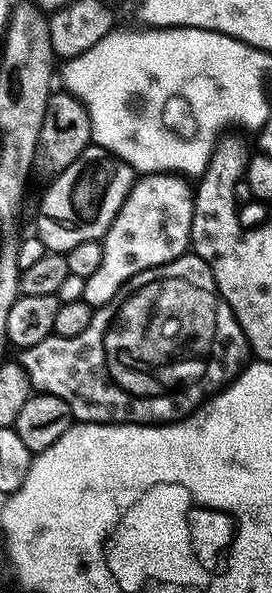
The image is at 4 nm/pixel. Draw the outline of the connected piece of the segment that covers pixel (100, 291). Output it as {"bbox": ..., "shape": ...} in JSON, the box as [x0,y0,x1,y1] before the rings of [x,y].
{"bbox":[82,172,193,307],"shape":[[[176,172],[167,174],[141,174],[134,181],[131,192],[123,200],[115,220],[100,239],[99,268],[85,279],[82,302],[91,307],[111,301],[115,292],[139,272],[175,260],[190,249],[191,220],[193,219],[193,192],[184,177]]]}

